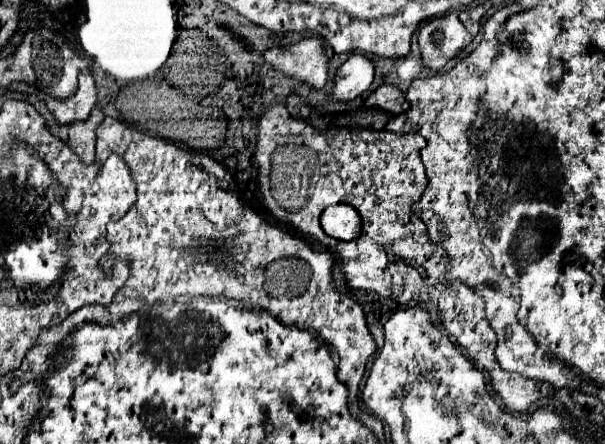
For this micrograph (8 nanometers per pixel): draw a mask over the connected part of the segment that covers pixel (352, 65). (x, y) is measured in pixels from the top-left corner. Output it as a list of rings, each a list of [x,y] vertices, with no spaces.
[[[350,55],[334,77],[334,99],[350,101],[362,95],[374,79],[374,63],[364,55]]]

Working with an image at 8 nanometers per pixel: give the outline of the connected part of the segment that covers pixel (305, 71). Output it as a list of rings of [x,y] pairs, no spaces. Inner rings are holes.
[[[318,35],[302,37],[284,47],[272,47],[264,53],[264,59],[278,71],[298,77],[316,89],[322,89],[328,81],[328,57]]]

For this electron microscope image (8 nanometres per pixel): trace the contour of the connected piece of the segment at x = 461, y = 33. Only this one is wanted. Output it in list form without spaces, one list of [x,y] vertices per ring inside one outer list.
[[[458,13],[434,17],[418,33],[422,63],[430,69],[440,69],[472,39],[472,33],[458,19]]]

